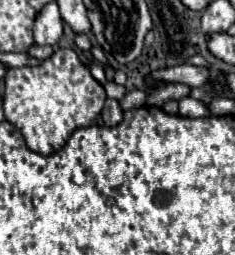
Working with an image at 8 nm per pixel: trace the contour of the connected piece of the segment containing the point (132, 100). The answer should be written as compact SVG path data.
M131 91L119 103L121 103L121 109L123 111L129 111L129 109L135 109L135 107L143 107L145 105L145 99L147 99L147 93L145 91Z

